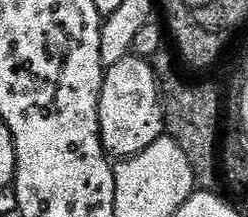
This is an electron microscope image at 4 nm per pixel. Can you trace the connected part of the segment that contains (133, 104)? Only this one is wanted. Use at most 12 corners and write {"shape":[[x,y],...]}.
{"shape":[[149,62],[105,68],[98,133],[107,156],[163,138],[163,100]]}

